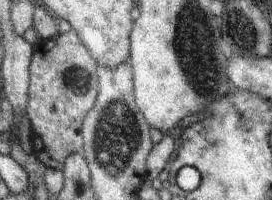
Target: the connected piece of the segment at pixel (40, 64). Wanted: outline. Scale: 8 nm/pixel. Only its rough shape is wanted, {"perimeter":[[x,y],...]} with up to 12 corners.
{"perimeter":[[69,30],[33,46],[34,156],[83,152],[98,66]]}

